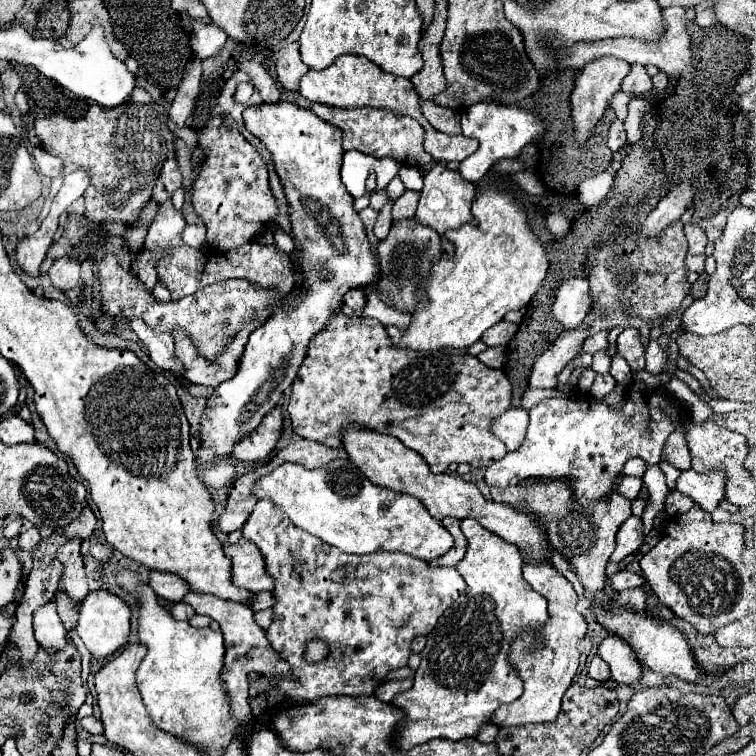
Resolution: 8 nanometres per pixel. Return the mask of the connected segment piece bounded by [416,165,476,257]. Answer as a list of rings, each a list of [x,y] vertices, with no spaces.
[[[436,165],[434,169],[430,169],[424,175],[424,189],[420,191],[420,203],[418,203],[416,219],[422,225],[428,225],[430,229],[440,233],[441,244],[446,257],[454,255],[454,245],[446,242],[446,237],[444,236],[446,229],[458,229],[458,227],[462,227],[462,225],[472,221],[470,203],[472,203],[474,195],[476,195],[476,187],[472,183],[464,181],[458,171],[450,171],[444,165]]]

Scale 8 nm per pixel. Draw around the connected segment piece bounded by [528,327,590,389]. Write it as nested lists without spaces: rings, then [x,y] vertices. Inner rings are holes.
[[[578,327],[560,335],[544,353],[536,355],[532,373],[530,373],[530,387],[540,389],[554,389],[558,385],[558,375],[566,363],[582,353],[582,343],[588,337],[590,327]]]

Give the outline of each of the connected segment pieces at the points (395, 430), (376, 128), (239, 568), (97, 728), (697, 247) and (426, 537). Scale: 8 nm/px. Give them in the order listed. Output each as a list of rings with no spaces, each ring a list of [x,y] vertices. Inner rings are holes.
[[[332,317],[332,323],[312,339],[308,355],[292,383],[288,413],[292,429],[300,437],[322,441],[328,435],[340,437],[348,423],[358,423],[380,433],[398,437],[406,447],[418,451],[430,465],[432,473],[448,471],[450,463],[470,463],[488,467],[488,463],[506,455],[504,443],[492,435],[492,421],[512,407],[512,383],[500,369],[486,367],[472,355],[454,355],[446,351],[396,351],[378,319]]]
[[[284,91],[280,95],[280,101],[290,101],[296,103],[304,109],[314,111],[320,119],[336,125],[342,129],[344,133],[344,151],[360,151],[364,155],[372,155],[372,157],[392,157],[394,161],[398,161],[400,165],[408,165],[408,167],[422,167],[424,163],[432,161],[432,157],[424,151],[422,141],[424,141],[424,129],[418,121],[414,121],[412,117],[404,117],[404,115],[394,115],[382,109],[372,109],[372,107],[356,107],[356,109],[340,109],[340,107],[330,107],[330,105],[322,105],[322,103],[312,103],[304,97],[300,97],[296,91]]]
[[[240,539],[236,545],[226,547],[224,553],[232,561],[232,585],[242,587],[250,593],[270,591],[272,581],[268,579],[268,573],[264,567],[264,557],[262,557],[260,549],[256,549],[254,543]]]
[[[84,717],[84,719],[80,721],[80,725],[82,725],[88,733],[92,733],[92,735],[100,735],[100,733],[104,731],[102,721],[100,721],[100,719],[96,719],[96,717]]]
[[[690,223],[690,225],[684,225],[684,235],[688,239],[688,253],[690,255],[702,255],[706,249],[706,243],[708,243],[706,233],[700,227]]]
[[[338,457],[320,469],[306,469],[298,463],[282,463],[272,473],[260,477],[254,483],[252,495],[256,499],[272,501],[290,517],[290,521],[296,527],[342,549],[344,553],[362,555],[362,553],[378,553],[378,551],[402,551],[412,557],[428,561],[444,555],[454,543],[452,535],[444,529],[444,525],[438,519],[434,519],[428,513],[428,509],[422,507],[420,501],[416,501],[412,495],[396,493],[386,487],[374,485],[362,475],[362,471],[348,457]]]

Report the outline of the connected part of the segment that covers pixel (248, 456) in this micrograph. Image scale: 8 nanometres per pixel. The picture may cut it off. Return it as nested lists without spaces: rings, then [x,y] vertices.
[[[274,407],[270,413],[264,415],[264,419],[260,421],[260,427],[256,427],[252,435],[248,433],[234,445],[234,451],[232,451],[234,459],[250,461],[250,463],[266,461],[282,435],[282,427],[284,427],[282,409]]]

